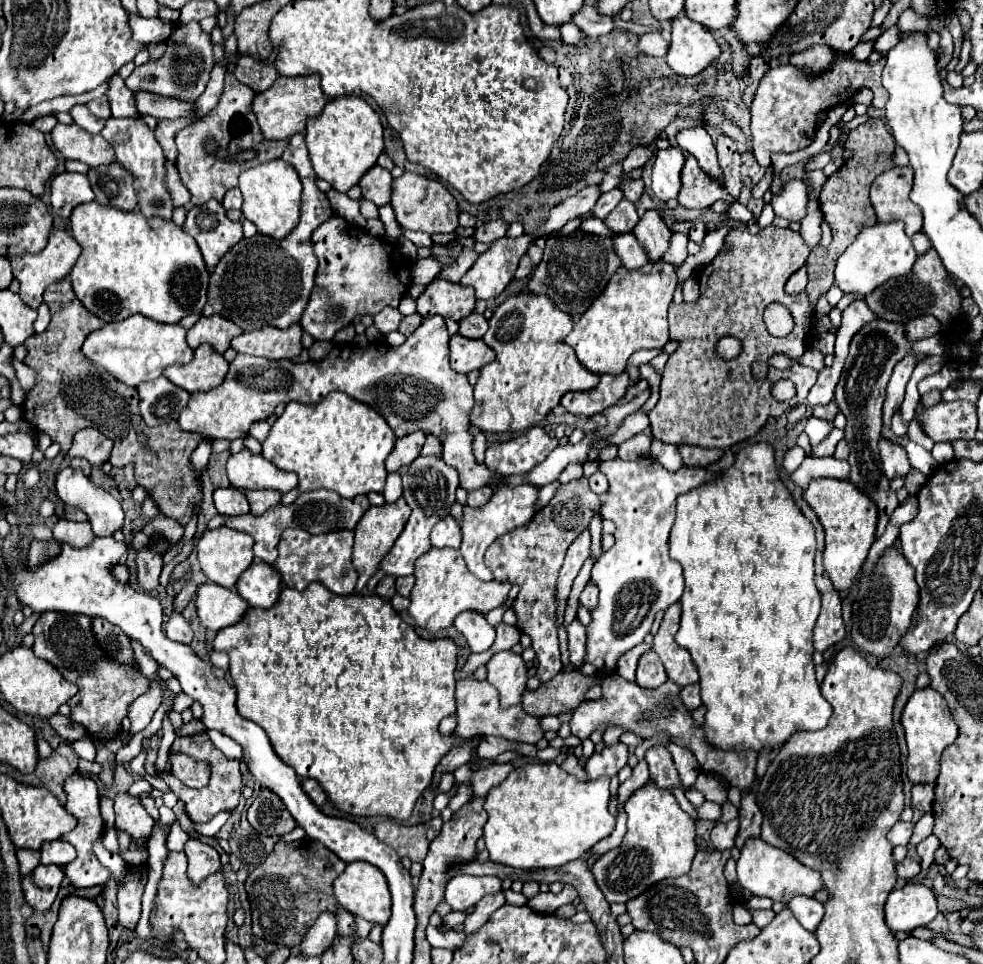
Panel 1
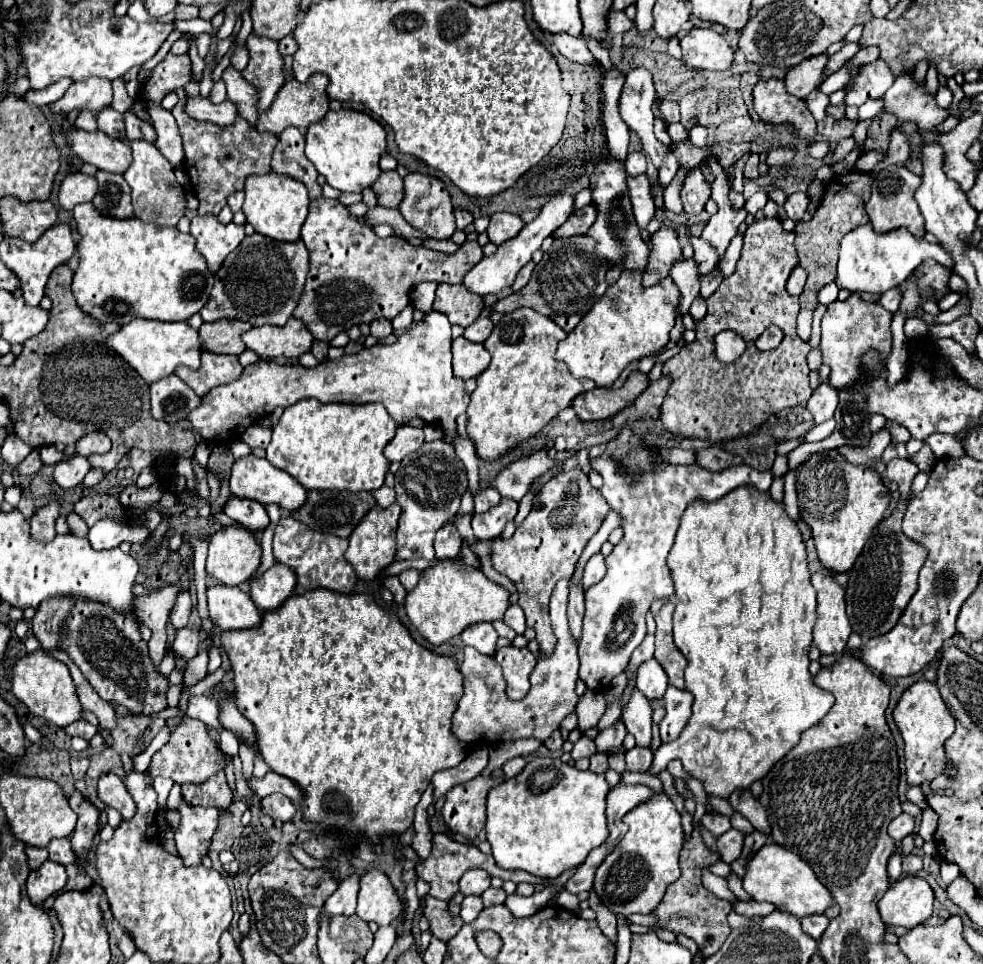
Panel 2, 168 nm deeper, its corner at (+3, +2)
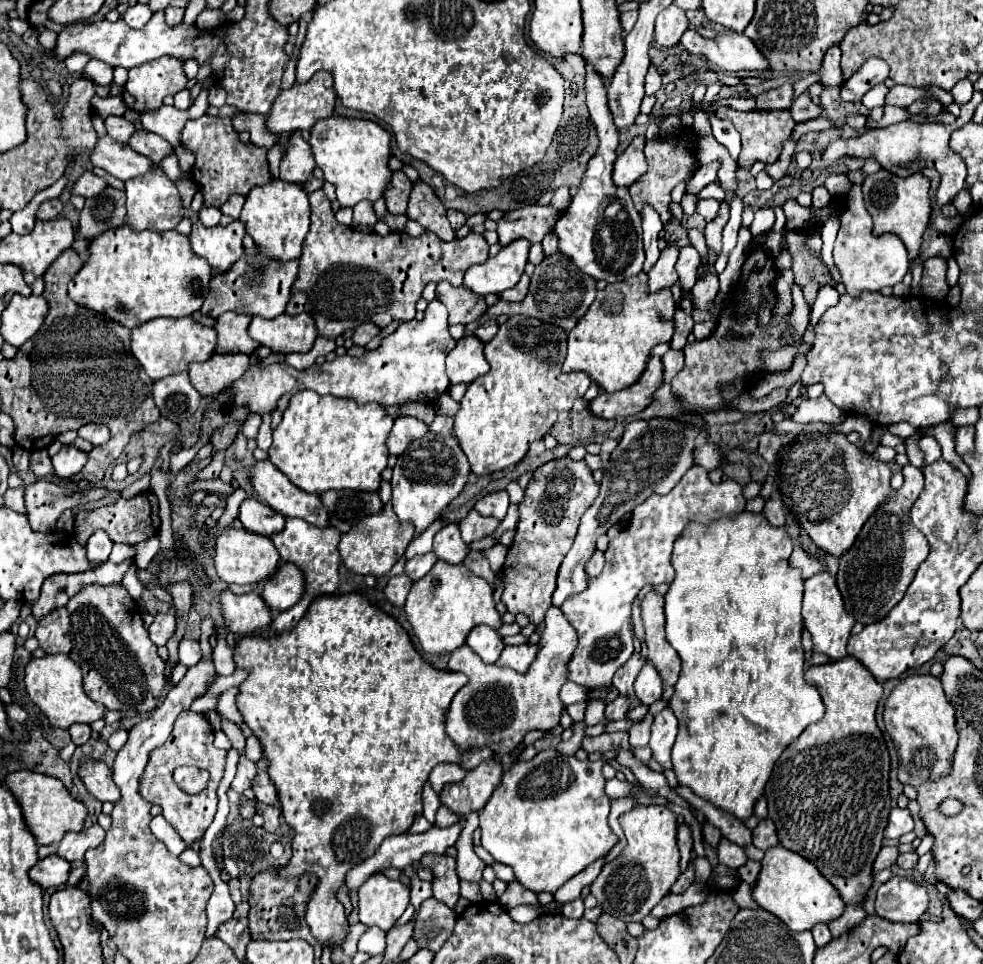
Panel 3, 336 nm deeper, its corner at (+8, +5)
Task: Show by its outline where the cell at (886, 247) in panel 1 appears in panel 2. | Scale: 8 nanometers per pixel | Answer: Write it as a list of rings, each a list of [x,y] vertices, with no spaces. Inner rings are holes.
[[[867,223],[853,229],[841,239],[835,283],[839,289],[847,289],[851,293],[867,291],[873,295],[881,295],[887,289],[903,283],[925,259],[935,259],[937,263],[949,267],[949,255],[941,251],[939,245],[927,243],[925,239],[915,239],[905,227],[893,229],[889,233],[875,233],[873,227]]]

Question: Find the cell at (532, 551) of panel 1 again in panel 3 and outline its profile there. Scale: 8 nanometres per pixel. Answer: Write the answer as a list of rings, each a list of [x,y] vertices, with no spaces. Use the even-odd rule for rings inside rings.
[[[558,458],[542,464],[532,472],[530,484],[520,504],[520,522],[516,526],[516,538],[508,550],[504,562],[504,594],[502,602],[508,612],[522,612],[536,626],[544,620],[546,610],[552,606],[552,592],[556,590],[556,574],[564,560],[564,554],[574,544],[574,536],[582,514],[592,506],[598,496],[598,484],[592,478],[592,470],[584,460]]]

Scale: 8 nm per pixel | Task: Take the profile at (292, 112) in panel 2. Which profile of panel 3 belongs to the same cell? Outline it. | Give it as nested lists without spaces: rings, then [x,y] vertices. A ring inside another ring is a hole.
[[[318,72],[312,76],[310,82],[306,84],[294,84],[288,90],[282,90],[278,94],[278,98],[274,100],[274,106],[268,114],[268,128],[274,134],[292,134],[298,130],[312,130],[312,126],[322,120],[322,118],[330,118],[334,112],[334,104],[336,104],[336,92],[334,92],[334,80],[332,74],[328,72]]]

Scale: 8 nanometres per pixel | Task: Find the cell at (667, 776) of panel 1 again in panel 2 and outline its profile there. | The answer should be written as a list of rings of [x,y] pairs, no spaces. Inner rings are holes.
[[[635,689],[633,697],[629,699],[623,715],[621,715],[621,721],[625,723],[627,731],[637,739],[637,745],[639,747],[647,747],[651,749],[651,703],[647,697],[643,697],[643,693],[639,693]]]

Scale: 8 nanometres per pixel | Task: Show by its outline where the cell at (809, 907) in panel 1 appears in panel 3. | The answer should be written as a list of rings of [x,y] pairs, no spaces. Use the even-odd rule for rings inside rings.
[[[814,926],[814,928],[812,928],[812,934],[814,934],[814,942],[816,942],[818,948],[826,946],[826,944],[832,940],[832,934],[830,934],[828,926]]]

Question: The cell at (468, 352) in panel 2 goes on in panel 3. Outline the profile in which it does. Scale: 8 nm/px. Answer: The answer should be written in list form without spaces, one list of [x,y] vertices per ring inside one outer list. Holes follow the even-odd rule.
[[[464,336],[446,358],[446,374],[450,384],[470,384],[478,376],[488,374],[490,366],[484,358],[484,344],[476,336]]]

